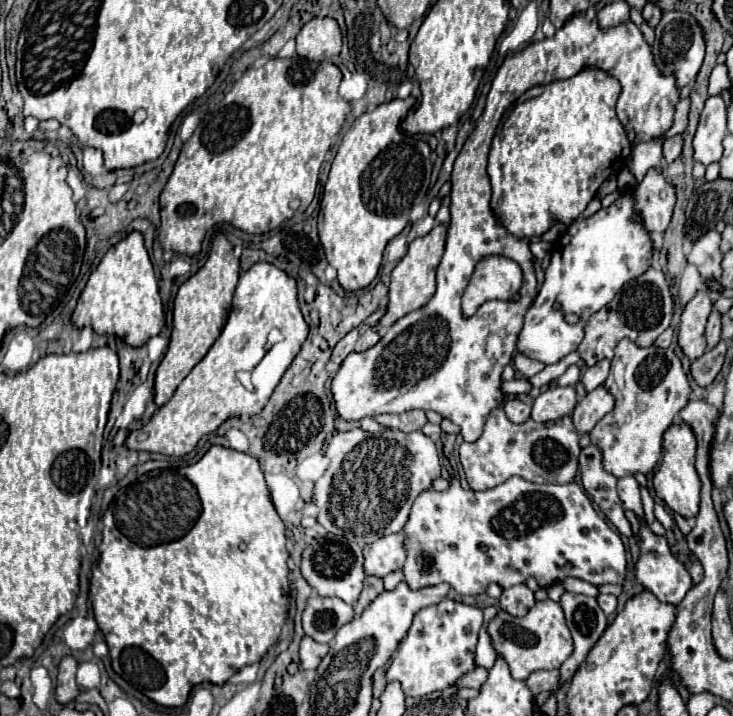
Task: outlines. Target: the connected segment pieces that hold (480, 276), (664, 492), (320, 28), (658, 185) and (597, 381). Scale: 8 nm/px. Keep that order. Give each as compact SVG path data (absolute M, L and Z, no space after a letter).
M490 256L484 258L464 292L464 316L472 316L486 300L510 300L522 286L522 270L514 260Z
M682 422L682 424L672 424L666 434L664 434L664 444L662 444L662 460L654 472L654 490L656 496L666 502L668 508L672 508L676 514L688 518L694 518L698 514L698 504L700 504L700 480L694 468L694 452L696 452L696 438L694 432Z
M312 18L296 36L296 52L314 62L340 54L342 34L334 18Z
M650 168L646 178L634 190L636 210L648 232L662 232L670 224L672 208L676 204L676 188L666 182L664 174Z
M600 360L592 368L588 368L584 372L584 380L582 380L584 382L584 388L588 392L592 392L594 388L602 386L606 382L606 378L608 378L608 370L610 370L610 360Z

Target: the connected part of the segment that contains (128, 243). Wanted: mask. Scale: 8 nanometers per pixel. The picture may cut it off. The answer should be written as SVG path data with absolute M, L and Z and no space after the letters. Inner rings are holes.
M132 232L106 252L98 268L90 274L82 296L78 298L72 324L76 328L92 326L96 334L118 336L130 346L144 346L148 338L160 334L164 328L164 308L154 268L140 232Z

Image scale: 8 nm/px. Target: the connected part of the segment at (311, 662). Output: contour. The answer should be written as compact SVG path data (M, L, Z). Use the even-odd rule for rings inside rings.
M304 636L300 642L300 666L304 670L316 670L322 658L328 654L328 650L330 650L328 644L320 644L310 636Z

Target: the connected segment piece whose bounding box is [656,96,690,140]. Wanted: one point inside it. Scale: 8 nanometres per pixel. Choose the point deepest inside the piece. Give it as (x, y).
(681, 113)

